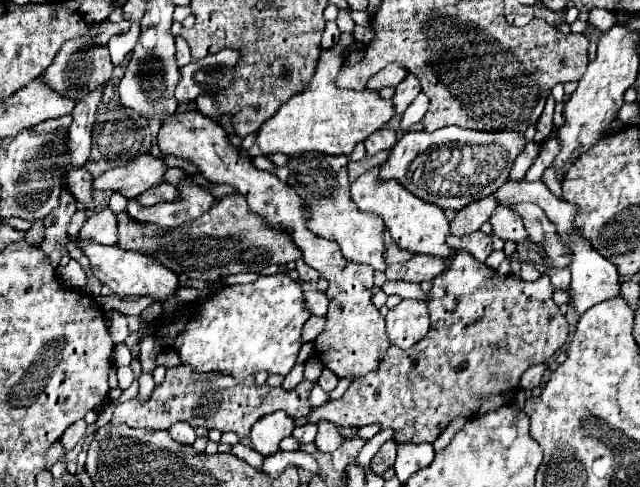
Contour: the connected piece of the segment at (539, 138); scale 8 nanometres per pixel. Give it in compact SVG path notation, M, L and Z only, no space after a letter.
M550 96L548 98L548 102L546 102L546 108L544 108L544 112L542 112L542 116L540 116L540 120L538 120L538 124L536 124L536 136L534 136L534 142L544 142L546 138L550 138L552 136L552 132L554 132L554 122L552 122L552 114L554 114L554 98Z

